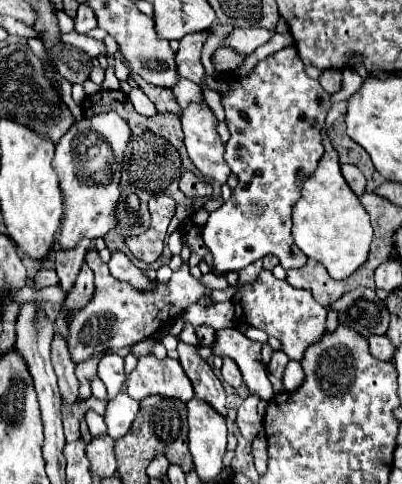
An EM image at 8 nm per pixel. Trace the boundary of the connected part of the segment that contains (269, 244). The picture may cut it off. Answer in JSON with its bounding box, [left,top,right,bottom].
[202,46,330,272]

